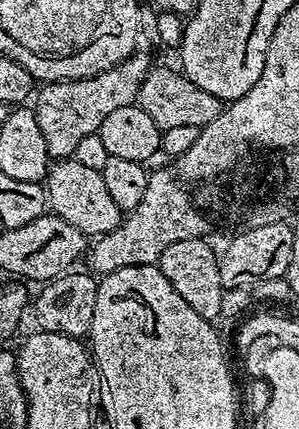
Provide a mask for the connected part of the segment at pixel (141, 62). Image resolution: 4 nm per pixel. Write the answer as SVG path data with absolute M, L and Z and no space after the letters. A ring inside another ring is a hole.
M137 51L126 58L121 65L102 71L93 77L83 77L77 81L53 81L45 84L44 89L35 94L32 110L42 137L47 143L49 158L65 160L71 158L77 149L79 140L86 135L97 133L102 120L115 110L137 104L142 87L150 68L148 57L143 51Z

